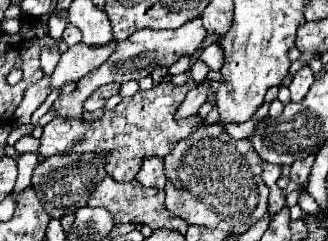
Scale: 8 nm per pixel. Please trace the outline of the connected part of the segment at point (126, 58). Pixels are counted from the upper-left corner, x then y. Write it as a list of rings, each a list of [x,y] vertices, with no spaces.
[[[196,18],[192,22],[186,22],[184,26],[176,28],[176,30],[152,30],[152,28],[144,28],[144,30],[136,30],[130,38],[126,38],[124,42],[116,42],[116,50],[112,52],[112,56],[102,64],[98,66],[96,70],[88,72],[84,78],[80,78],[76,82],[76,90],[68,96],[60,96],[56,102],[54,102],[54,112],[56,116],[62,116],[62,118],[76,118],[76,120],[82,120],[82,114],[84,114],[84,102],[86,98],[100,86],[112,82],[112,80],[140,80],[148,74],[152,74],[152,70],[156,66],[170,66],[174,64],[182,54],[188,54],[192,56],[202,40],[206,38],[206,30],[202,26],[202,20]]]

